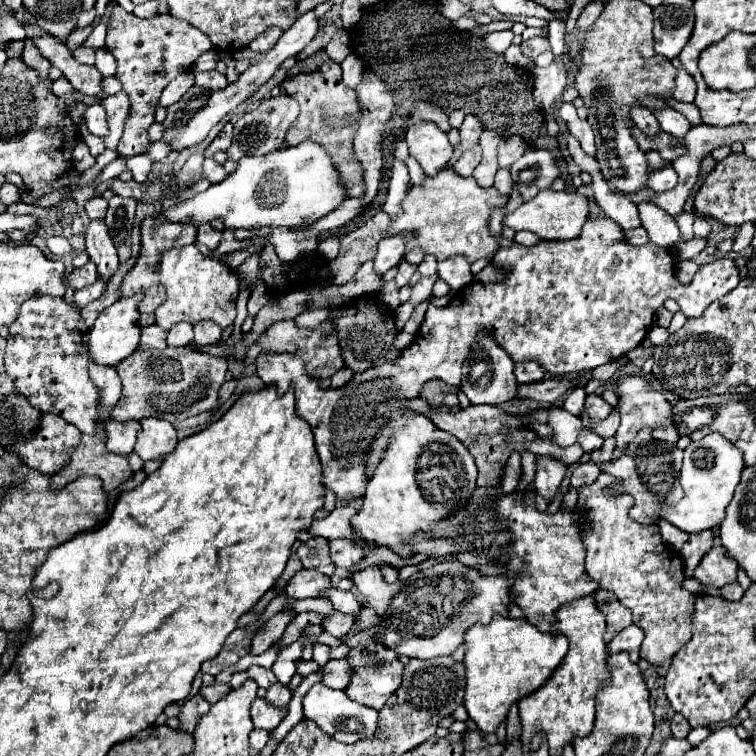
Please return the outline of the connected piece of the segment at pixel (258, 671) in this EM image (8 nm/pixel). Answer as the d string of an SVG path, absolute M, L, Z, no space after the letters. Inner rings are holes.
M252 665L252 667L248 667L248 677L250 679L254 679L260 687L264 687L264 689L268 689L274 681L276 681L276 677L274 677L274 673L270 671L270 669L264 669L264 667L258 667L258 665Z

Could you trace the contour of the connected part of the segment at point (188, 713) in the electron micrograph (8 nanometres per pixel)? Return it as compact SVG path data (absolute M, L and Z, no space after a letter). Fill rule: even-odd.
M200 693L192 695L188 701L182 703L182 711L180 711L180 715L178 715L178 719L180 719L180 723L182 723L180 729L192 733L192 731L196 729L198 721L200 721L200 717L202 717L204 713L208 713L208 709L210 709L210 703L208 703Z

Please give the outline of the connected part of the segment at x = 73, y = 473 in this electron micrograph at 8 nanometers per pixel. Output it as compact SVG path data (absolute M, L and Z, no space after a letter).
M100 423L96 425L94 435L82 433L80 445L72 451L72 459L64 465L64 469L60 469L60 473L50 475L52 489L60 489L84 475L100 477L104 491L112 491L132 477L128 455L112 455L112 451L106 449L106 437Z

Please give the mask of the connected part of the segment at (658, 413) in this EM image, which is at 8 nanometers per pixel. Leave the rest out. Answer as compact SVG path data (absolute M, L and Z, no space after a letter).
M626 375L616 379L618 391L620 391L620 403L618 403L618 411L620 411L620 427L616 431L616 445L618 449L624 449L642 427L650 427L654 433L654 439L658 441L668 441L668 443L676 443L678 441L678 431L672 425L670 419L670 403L664 399L664 393L654 391L648 381L644 377L636 377L636 375Z

